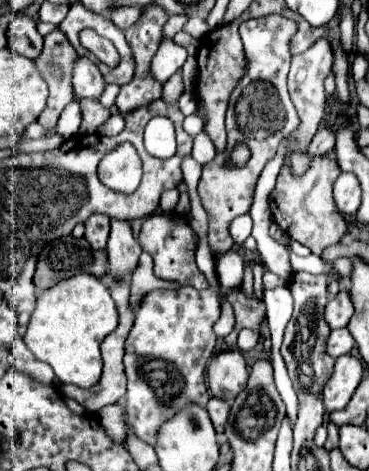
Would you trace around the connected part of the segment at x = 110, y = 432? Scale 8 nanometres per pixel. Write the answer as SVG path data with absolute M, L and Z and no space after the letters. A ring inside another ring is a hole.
M121 404L103 406L97 412L97 418L105 430L105 434L119 446L125 446L127 440L127 422L125 422L125 408Z

